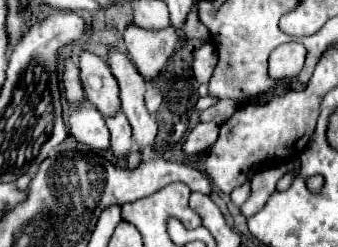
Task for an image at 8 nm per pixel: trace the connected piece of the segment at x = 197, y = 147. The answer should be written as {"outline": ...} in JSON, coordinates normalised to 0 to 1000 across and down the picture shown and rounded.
{"outline":[[[589,498],[541,571],[541,611],[577,628],[589,611],[612,611],[624,579],[648,555],[648,506],[636,498]]]}

